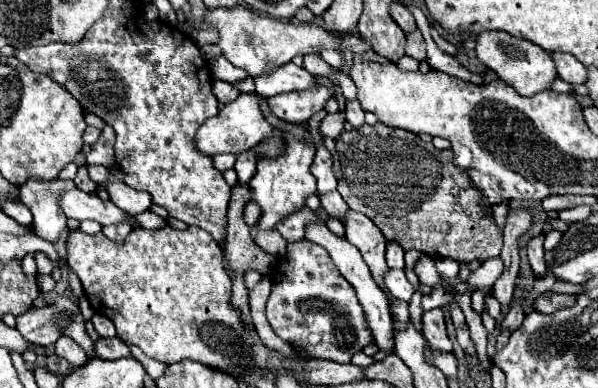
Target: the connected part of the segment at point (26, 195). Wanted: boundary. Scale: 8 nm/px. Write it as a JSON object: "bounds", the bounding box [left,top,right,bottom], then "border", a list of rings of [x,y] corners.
{"bounds":[20,178,74,242],"border":[[[30,178],[20,186],[20,200],[32,210],[34,214],[34,230],[40,238],[48,242],[56,242],[60,234],[66,230],[66,218],[56,202],[56,194],[60,190],[72,190],[74,184],[62,180],[48,180],[40,182]]]}

